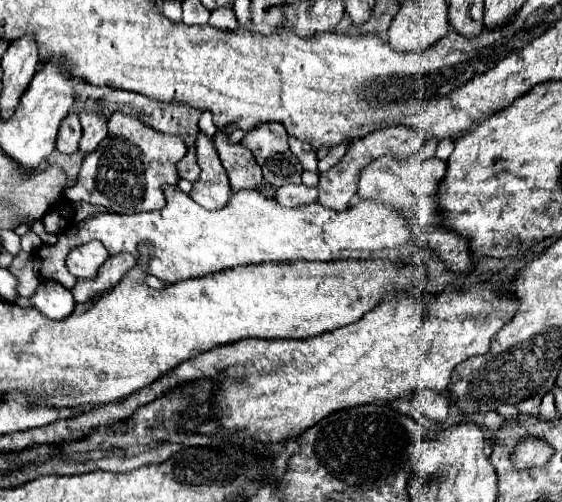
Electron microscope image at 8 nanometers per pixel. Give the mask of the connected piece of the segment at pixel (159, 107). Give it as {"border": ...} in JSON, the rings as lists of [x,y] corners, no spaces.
{"border":[[[109,90],[105,96],[99,98],[99,108],[97,108],[97,114],[103,116],[105,120],[109,120],[109,116],[113,112],[121,112],[121,114],[127,114],[127,116],[135,116],[139,118],[143,124],[147,124],[149,128],[161,132],[161,134],[173,134],[173,136],[181,136],[183,138],[183,144],[187,146],[187,154],[185,158],[179,162],[177,170],[179,170],[179,176],[189,180],[189,182],[195,182],[199,178],[199,166],[197,166],[197,160],[195,160],[195,138],[199,134],[199,128],[197,128],[197,122],[199,122],[199,116],[197,110],[189,110],[189,106],[177,106],[177,104],[165,104],[165,102],[155,102],[155,100],[149,100],[141,94],[133,94],[133,92],[125,92],[125,90]]]}

